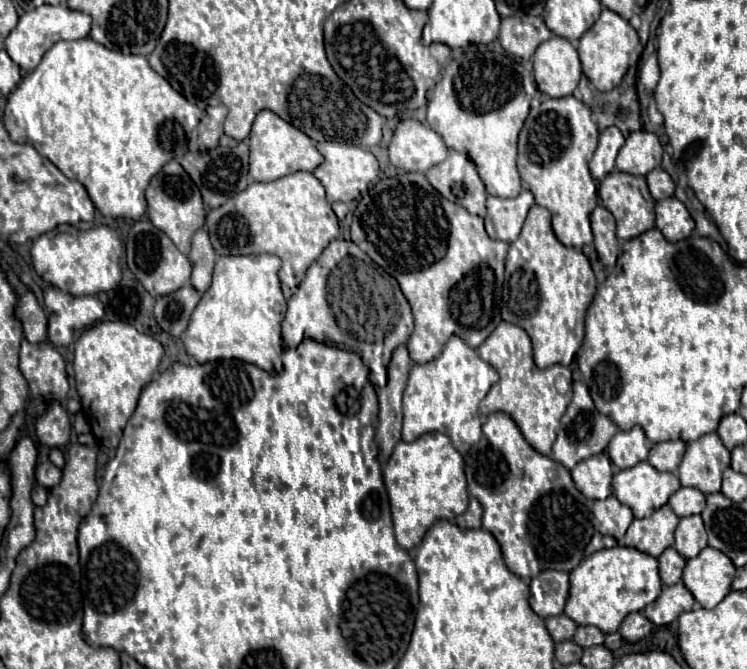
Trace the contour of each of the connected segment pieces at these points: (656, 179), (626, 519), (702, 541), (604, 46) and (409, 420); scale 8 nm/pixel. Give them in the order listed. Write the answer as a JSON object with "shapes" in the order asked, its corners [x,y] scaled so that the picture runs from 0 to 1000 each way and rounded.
{"shapes":[[[[873,253],[873,259],[865,262],[865,274],[867,283],[873,288],[873,294],[878,300],[889,297],[889,294],[900,294],[902,291],[902,271],[897,268],[897,262],[889,253]]],[[[817,740],[814,746],[795,749],[793,767],[798,794],[806,800],[819,800],[825,806],[835,803],[841,785],[849,776],[843,758],[830,752],[822,740]]],[[[926,770],[926,773],[913,773],[905,797],[902,797],[902,821],[916,833],[932,833],[942,818],[945,818],[945,791],[940,782],[937,770]]],[[[809,13],[803,28],[776,58],[774,82],[779,91],[782,112],[790,118],[790,124],[801,136],[819,136],[822,130],[830,127],[838,103],[854,96],[861,75],[861,70],[857,69],[855,54],[849,46],[849,40],[835,25],[830,25],[827,19]]],[[[602,504],[592,528],[568,543],[554,546],[549,555],[546,578],[541,584],[541,641],[538,659],[554,659],[568,647],[597,647],[608,668],[621,680],[645,653],[645,629],[640,623],[640,602],[667,570],[659,546],[645,540],[640,528],[627,519],[616,504]]]]}

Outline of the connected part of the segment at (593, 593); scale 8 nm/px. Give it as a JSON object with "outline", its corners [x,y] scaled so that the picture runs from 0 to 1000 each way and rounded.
{"outline":[[[825,815],[782,833],[776,845],[763,854],[763,886],[755,919],[766,922],[771,934],[795,934],[806,946],[822,946],[841,916],[859,913],[884,889],[884,883],[881,839],[854,821]]]}

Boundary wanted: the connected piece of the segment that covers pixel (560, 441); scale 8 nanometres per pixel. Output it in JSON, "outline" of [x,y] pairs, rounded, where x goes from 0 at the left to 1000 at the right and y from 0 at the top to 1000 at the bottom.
{"outline":[[[771,570],[766,581],[768,581],[768,593],[766,593],[752,629],[750,629],[747,653],[744,653],[744,659],[739,665],[739,686],[750,689],[760,701],[766,701],[774,689],[779,689],[779,686],[784,686],[790,680],[806,677],[814,668],[817,656],[827,644],[825,635],[814,623],[809,623],[809,620],[803,620],[798,614],[795,599],[793,599],[793,593],[787,587],[787,578],[779,570]]]}

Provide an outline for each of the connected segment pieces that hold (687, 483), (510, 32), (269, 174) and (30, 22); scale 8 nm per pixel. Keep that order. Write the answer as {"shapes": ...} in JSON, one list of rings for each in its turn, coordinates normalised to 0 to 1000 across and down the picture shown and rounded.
{"shapes":[[[[948,647],[918,665],[916,686],[908,701],[913,728],[932,728],[942,740],[964,734],[967,704],[977,695],[977,674],[959,647]]],[[[712,22],[672,28],[667,52],[669,67],[675,70],[677,79],[699,85],[704,91],[715,82],[720,67],[734,61],[736,55],[739,46],[731,40],[726,25],[712,25]]],[[[348,166],[340,178],[335,199],[335,247],[332,259],[340,271],[367,271],[396,256],[420,256],[431,244],[420,211],[402,193],[391,190],[364,166]]],[[[56,7],[40,19],[32,19],[21,37],[21,43],[8,55],[8,76],[19,94],[24,94],[37,109],[51,100],[56,82],[80,58],[112,58],[120,49],[123,25],[115,19],[91,13],[88,7]]]]}

